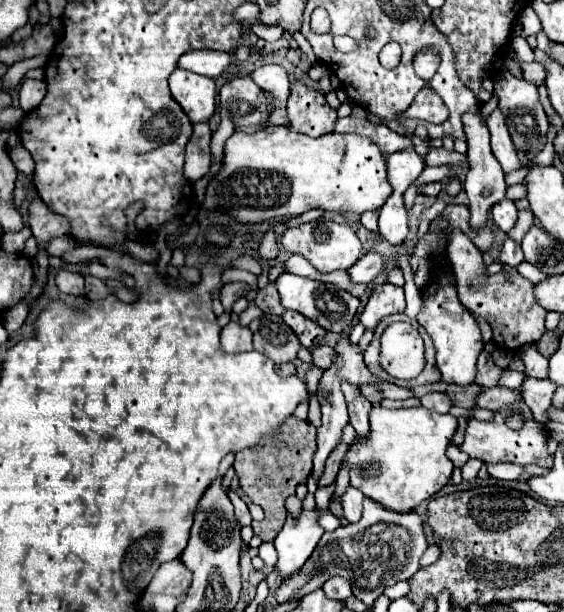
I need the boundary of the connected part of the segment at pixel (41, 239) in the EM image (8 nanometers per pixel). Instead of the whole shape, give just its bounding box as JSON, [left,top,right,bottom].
[28,198,68,250]

